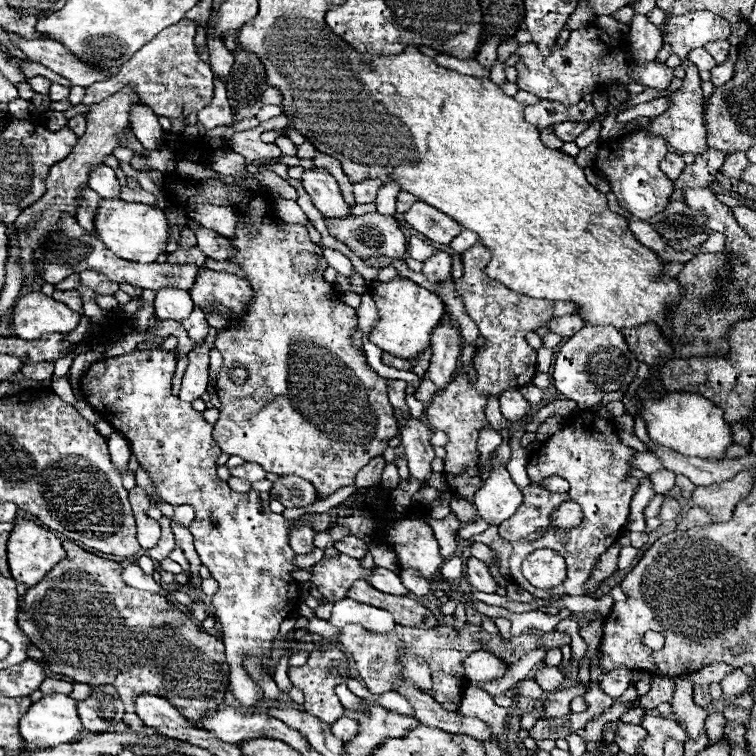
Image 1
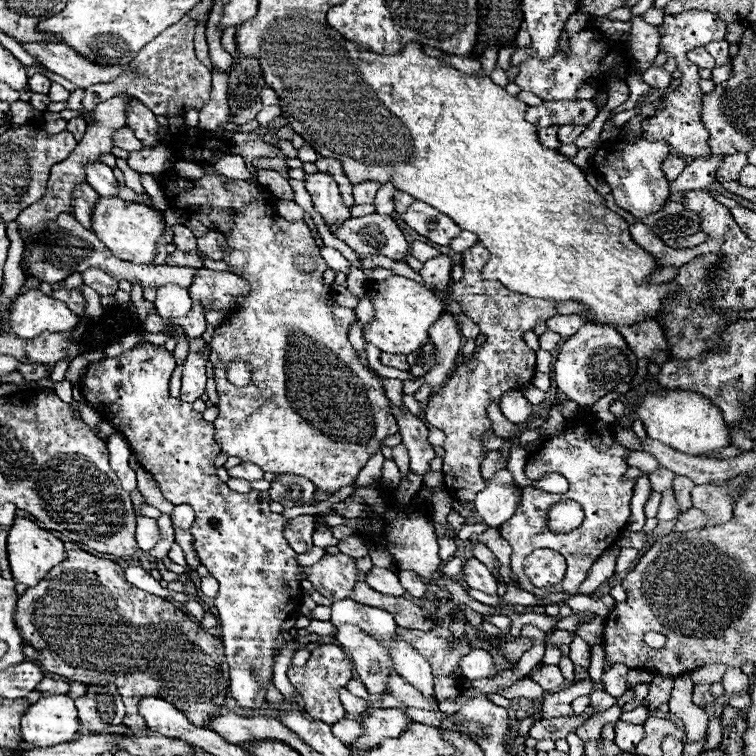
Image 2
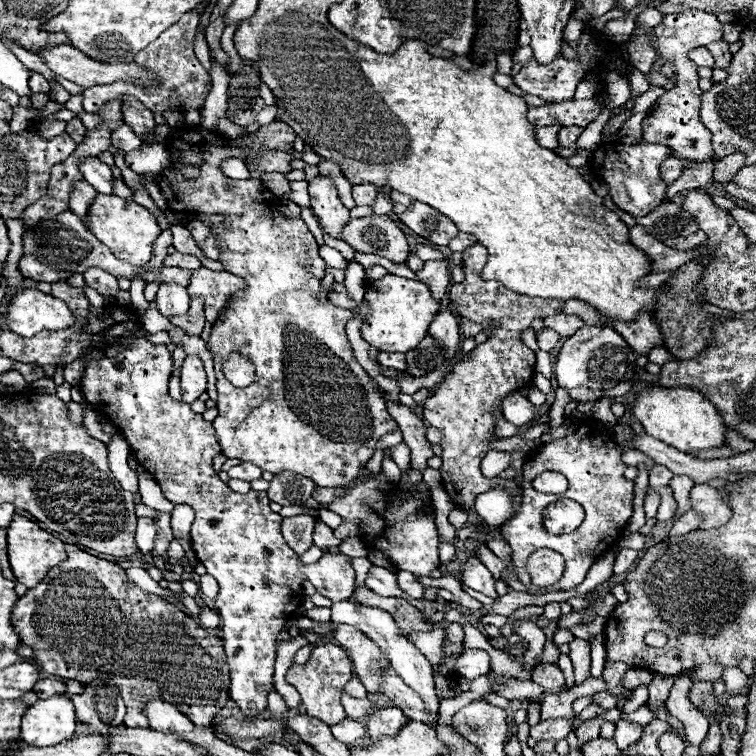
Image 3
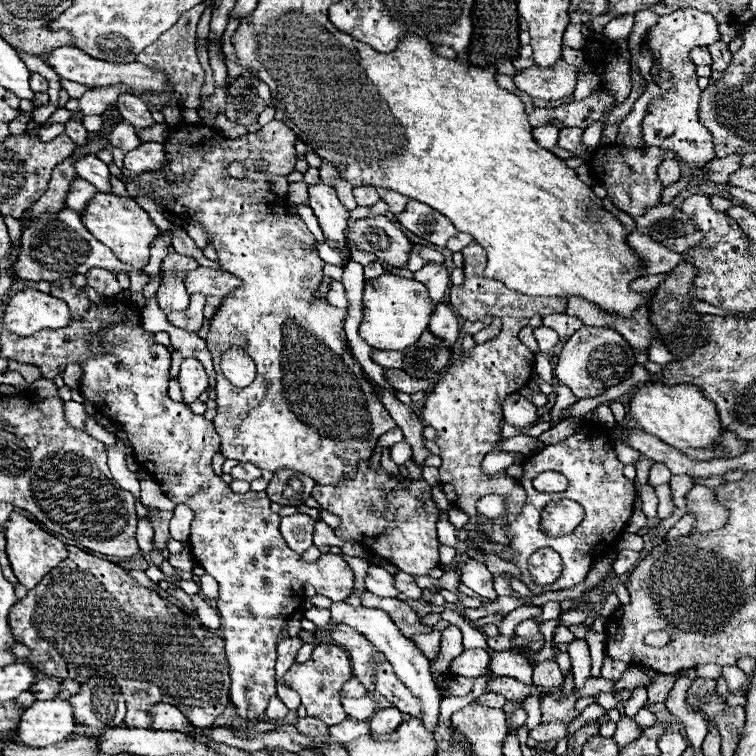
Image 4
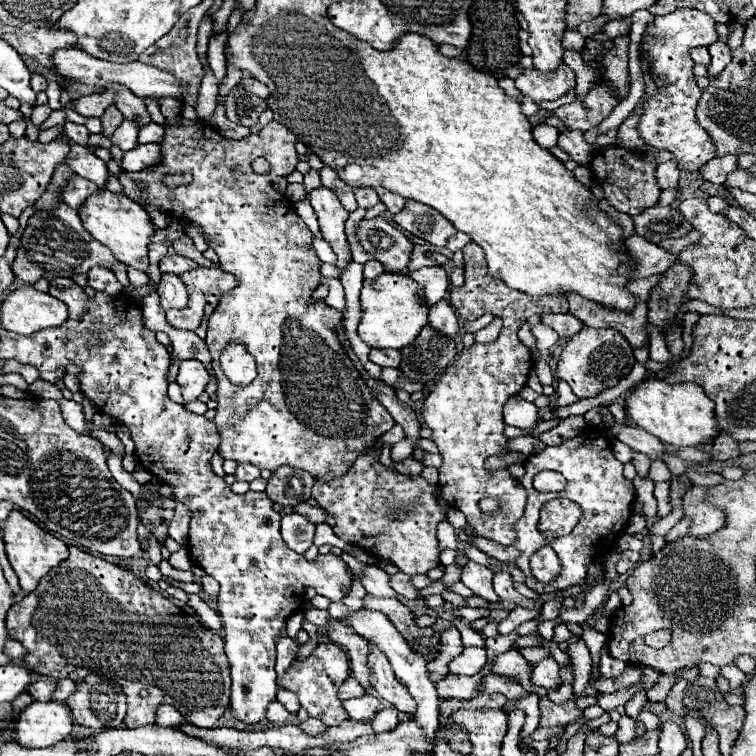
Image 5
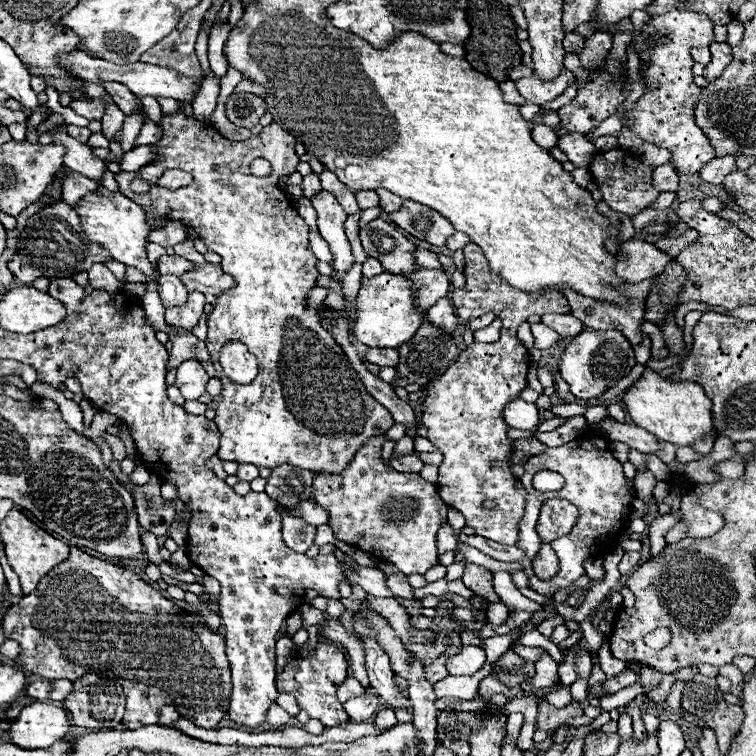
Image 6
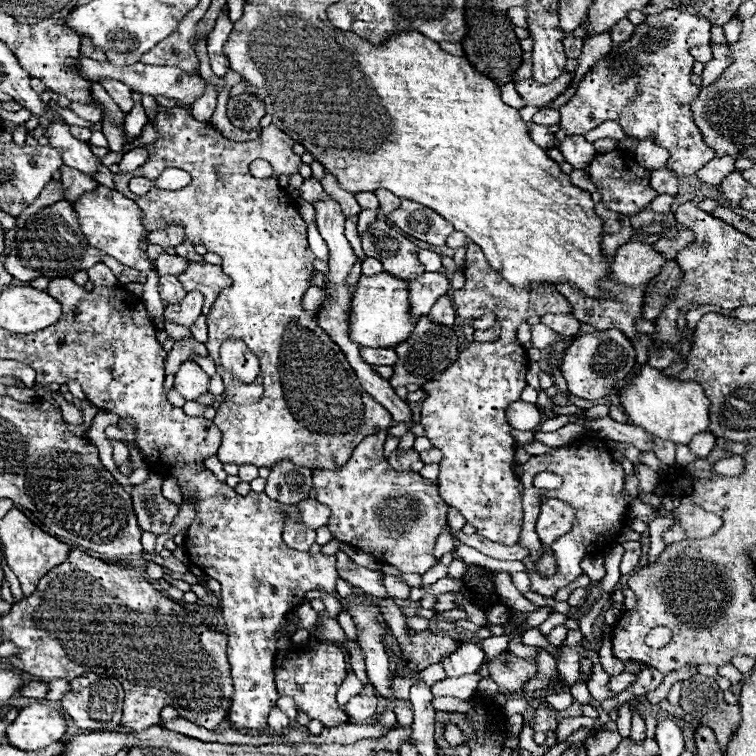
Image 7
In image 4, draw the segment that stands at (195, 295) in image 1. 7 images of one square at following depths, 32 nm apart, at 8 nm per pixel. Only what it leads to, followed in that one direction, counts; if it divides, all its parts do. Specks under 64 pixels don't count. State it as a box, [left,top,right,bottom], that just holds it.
[186,266,242,320]

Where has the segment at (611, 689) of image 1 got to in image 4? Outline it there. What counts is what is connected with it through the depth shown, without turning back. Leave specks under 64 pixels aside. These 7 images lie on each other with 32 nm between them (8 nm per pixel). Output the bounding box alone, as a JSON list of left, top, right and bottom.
[602,656,628,684]

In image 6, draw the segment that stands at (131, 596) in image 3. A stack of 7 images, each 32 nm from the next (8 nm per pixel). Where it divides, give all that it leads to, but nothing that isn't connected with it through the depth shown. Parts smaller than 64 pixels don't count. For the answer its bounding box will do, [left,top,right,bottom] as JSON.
[4,546,232,730]

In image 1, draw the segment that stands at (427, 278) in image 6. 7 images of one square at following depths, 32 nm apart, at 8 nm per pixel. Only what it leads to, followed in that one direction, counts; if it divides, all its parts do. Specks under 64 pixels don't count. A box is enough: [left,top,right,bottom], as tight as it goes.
[422,250,452,282]

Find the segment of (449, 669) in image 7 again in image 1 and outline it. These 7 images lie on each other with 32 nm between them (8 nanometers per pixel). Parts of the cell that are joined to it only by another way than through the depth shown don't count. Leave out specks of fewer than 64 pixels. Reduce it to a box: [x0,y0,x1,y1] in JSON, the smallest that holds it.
[464,650,508,682]

